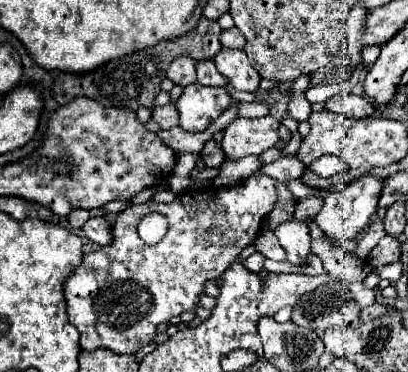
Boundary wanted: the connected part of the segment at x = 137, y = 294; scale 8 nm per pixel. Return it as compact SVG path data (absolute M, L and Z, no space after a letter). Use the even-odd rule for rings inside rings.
M256 173L234 187L218 187L210 191L186 191L178 195L172 203L140 203L132 205L126 211L118 213L118 219L112 227L114 241L108 247L102 247L86 255L80 267L66 279L64 297L68 321L80 331L80 345L84 351L110 349L116 355L136 353L142 345L150 343L158 325L178 317L184 311L200 307L200 297L204 295L204 283L208 279L222 277L222 273L234 263L234 259L256 241L262 219L274 209L276 203L276 181L264 173ZM148 213L162 213L168 217L168 233L156 245L146 245L138 237L138 223Z

